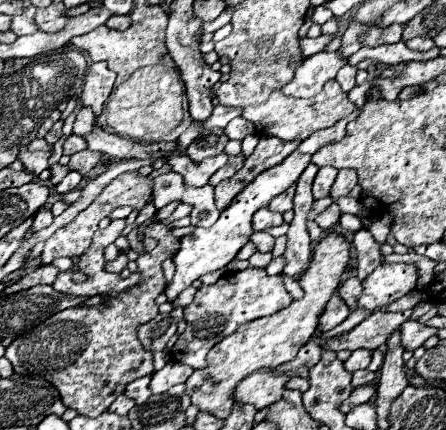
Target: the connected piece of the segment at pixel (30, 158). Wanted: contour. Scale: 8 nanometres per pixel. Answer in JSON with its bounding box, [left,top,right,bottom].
[18,148,52,176]

